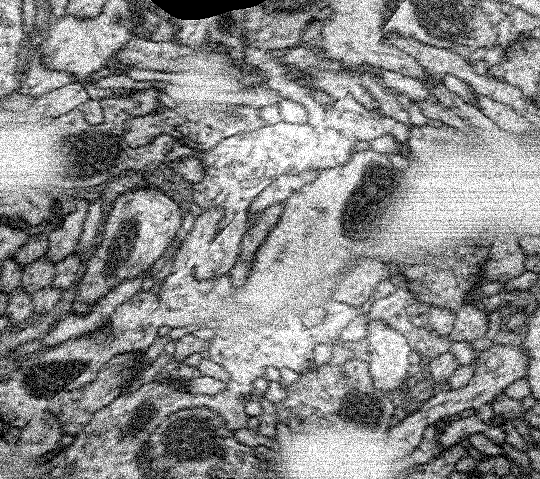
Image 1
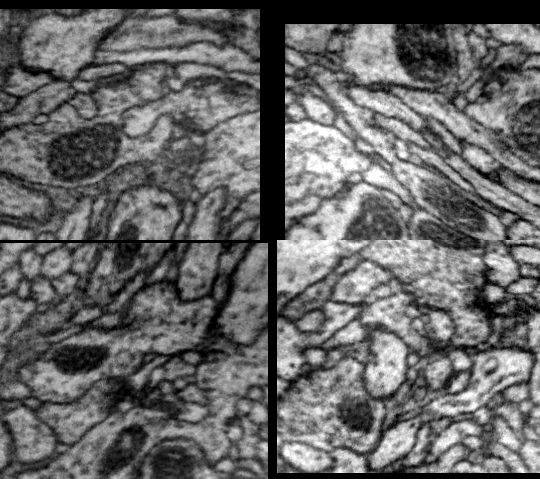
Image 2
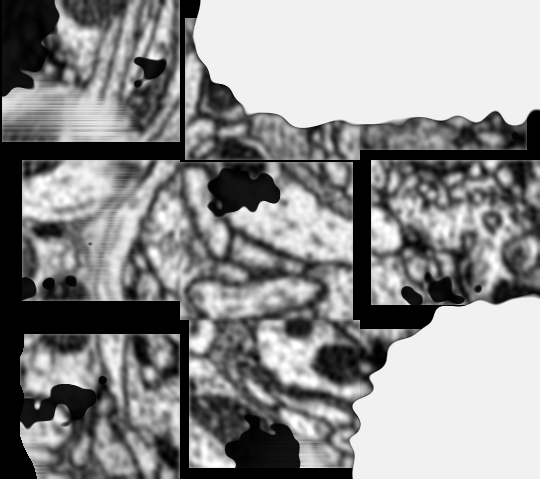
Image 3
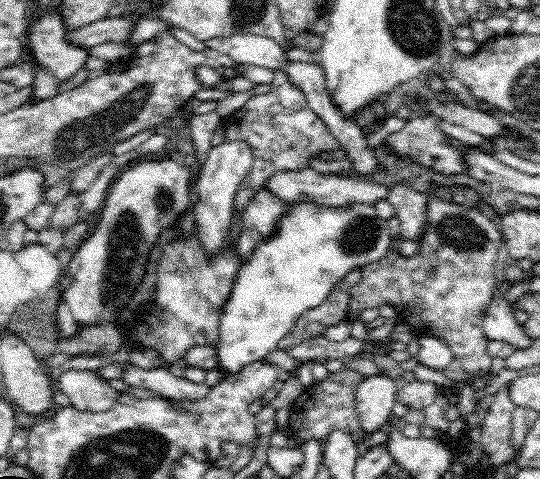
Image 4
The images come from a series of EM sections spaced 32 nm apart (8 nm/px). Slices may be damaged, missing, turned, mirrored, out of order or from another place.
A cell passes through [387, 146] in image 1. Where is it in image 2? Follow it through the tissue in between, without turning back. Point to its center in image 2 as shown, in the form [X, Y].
[379, 177]

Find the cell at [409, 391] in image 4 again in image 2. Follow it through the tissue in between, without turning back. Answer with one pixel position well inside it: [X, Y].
[437, 373]

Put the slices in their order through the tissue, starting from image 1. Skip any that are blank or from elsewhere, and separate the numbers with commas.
1, 2, 3, 4

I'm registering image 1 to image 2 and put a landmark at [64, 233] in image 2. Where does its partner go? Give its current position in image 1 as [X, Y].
[58, 232]

